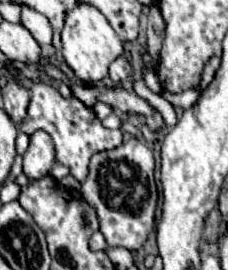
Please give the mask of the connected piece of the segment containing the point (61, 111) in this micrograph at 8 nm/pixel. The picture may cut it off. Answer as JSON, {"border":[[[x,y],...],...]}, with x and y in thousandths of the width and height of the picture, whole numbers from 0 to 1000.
{"border":[[[154,304],[136,319],[136,378],[110,444],[83,459],[83,481],[118,504],[136,504],[162,481],[206,489],[241,533],[241,593],[294,615],[346,674],[373,667],[390,585],[417,563],[487,556],[531,533],[531,481],[461,474],[443,444],[417,430],[408,400],[373,393],[346,363],[276,363],[250,326],[197,304]]]}

